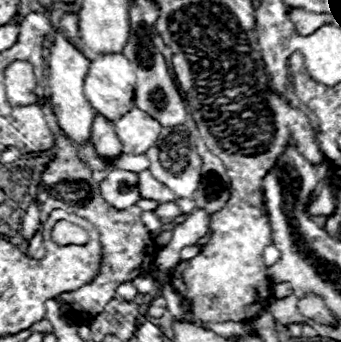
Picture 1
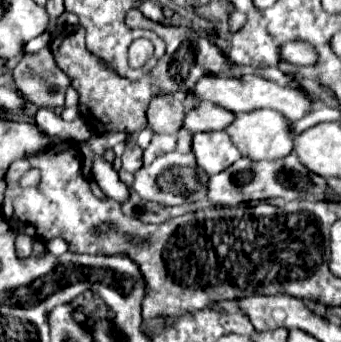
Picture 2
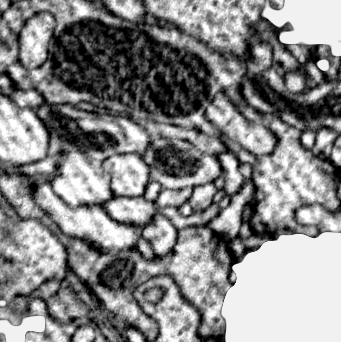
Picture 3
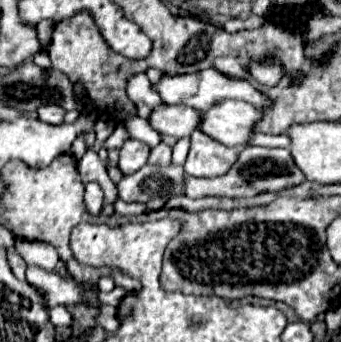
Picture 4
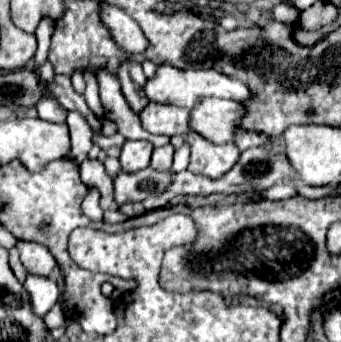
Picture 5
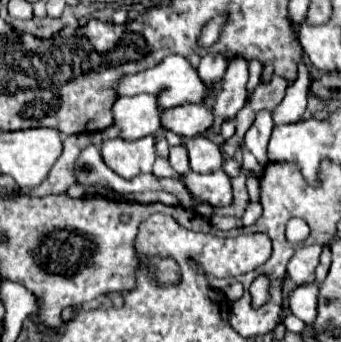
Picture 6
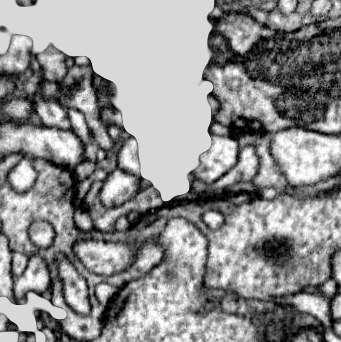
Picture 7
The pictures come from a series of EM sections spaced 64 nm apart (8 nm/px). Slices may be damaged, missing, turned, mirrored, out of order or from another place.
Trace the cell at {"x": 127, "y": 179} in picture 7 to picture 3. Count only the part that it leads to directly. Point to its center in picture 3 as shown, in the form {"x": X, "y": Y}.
{"x": 174, "y": 163}

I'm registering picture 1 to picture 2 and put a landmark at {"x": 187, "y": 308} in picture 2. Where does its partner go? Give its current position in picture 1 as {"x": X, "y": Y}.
{"x": 297, "y": 116}

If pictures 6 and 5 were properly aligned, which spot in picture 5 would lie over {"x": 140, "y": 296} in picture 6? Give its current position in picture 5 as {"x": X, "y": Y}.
{"x": 200, "y": 296}

